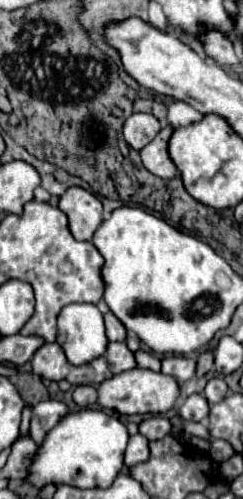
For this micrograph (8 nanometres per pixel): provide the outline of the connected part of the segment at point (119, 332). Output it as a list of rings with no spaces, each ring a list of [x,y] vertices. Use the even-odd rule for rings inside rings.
[[[104,300],[98,302],[98,308],[104,312],[104,322],[106,322],[106,336],[108,336],[108,340],[124,342],[124,340],[126,340],[126,328],[124,328],[124,324],[108,310],[108,306],[106,306]]]

